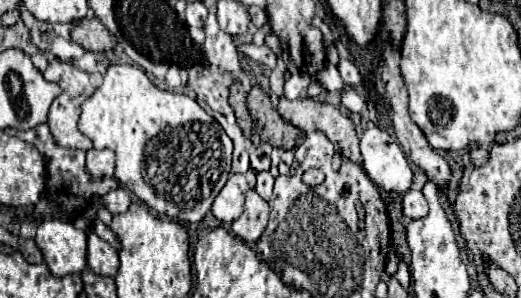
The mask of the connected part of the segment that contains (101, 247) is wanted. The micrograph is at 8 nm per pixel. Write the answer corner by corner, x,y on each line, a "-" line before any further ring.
90,232
87,238
87,266
102,276
114,276
120,266
116,248
98,238
94,232

